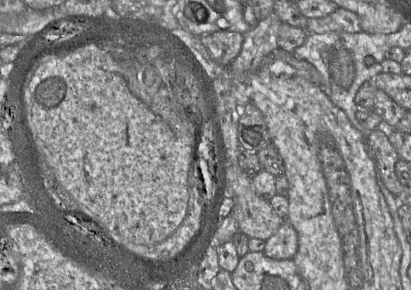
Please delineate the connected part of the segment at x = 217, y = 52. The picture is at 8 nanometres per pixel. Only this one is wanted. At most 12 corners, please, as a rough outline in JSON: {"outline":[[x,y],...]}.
{"outline":[[220,30],[200,36],[211,59],[229,66],[243,34]]}

